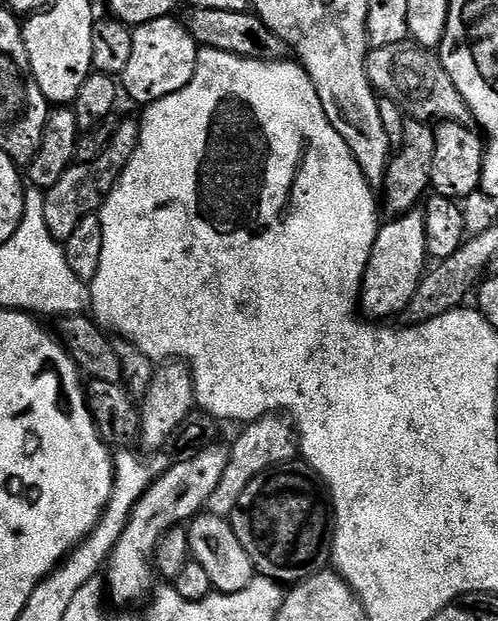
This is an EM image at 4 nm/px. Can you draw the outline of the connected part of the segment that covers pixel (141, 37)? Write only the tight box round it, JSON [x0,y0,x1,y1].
[122,16,198,107]

